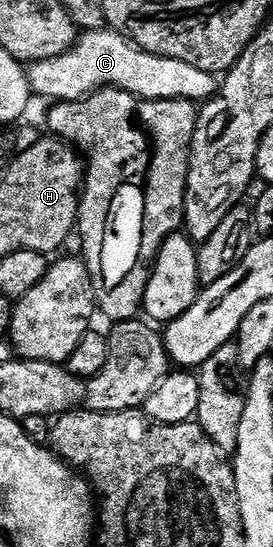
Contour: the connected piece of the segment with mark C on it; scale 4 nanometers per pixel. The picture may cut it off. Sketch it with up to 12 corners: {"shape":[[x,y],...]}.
{"shape":[[82,31],[28,65],[32,95],[84,100],[118,88],[208,102],[214,73],[144,52],[122,33]]}

